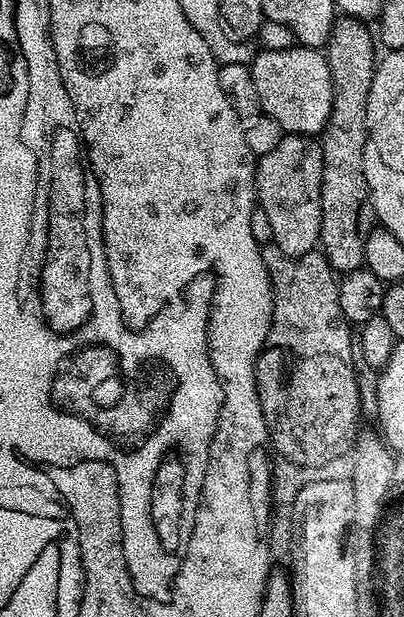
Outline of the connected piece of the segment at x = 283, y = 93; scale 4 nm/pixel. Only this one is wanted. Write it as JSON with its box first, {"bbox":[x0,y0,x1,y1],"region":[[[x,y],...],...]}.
{"bbox":[249,45,335,137],"region":[[[302,45],[276,51],[263,49],[252,58],[249,66],[260,97],[260,112],[267,114],[280,127],[280,132],[308,137],[322,132],[329,121],[335,96],[327,56],[322,50]]]}

